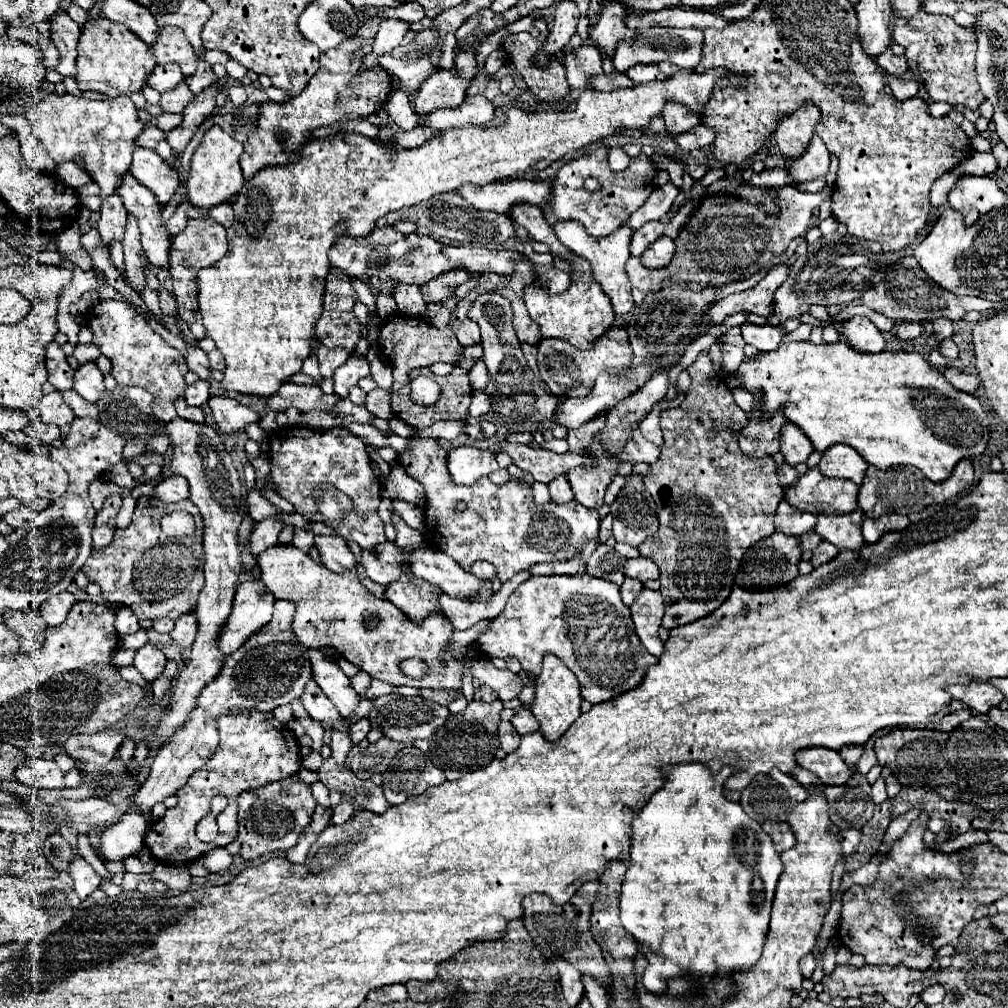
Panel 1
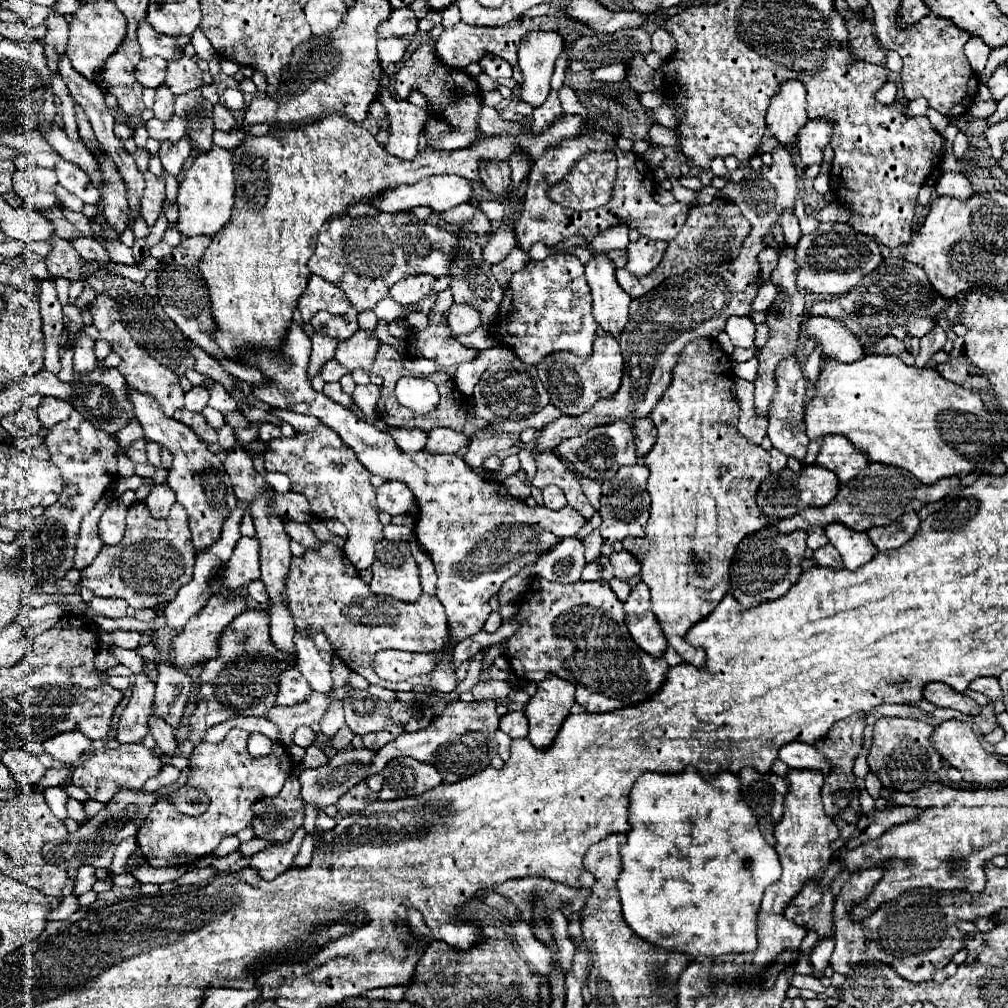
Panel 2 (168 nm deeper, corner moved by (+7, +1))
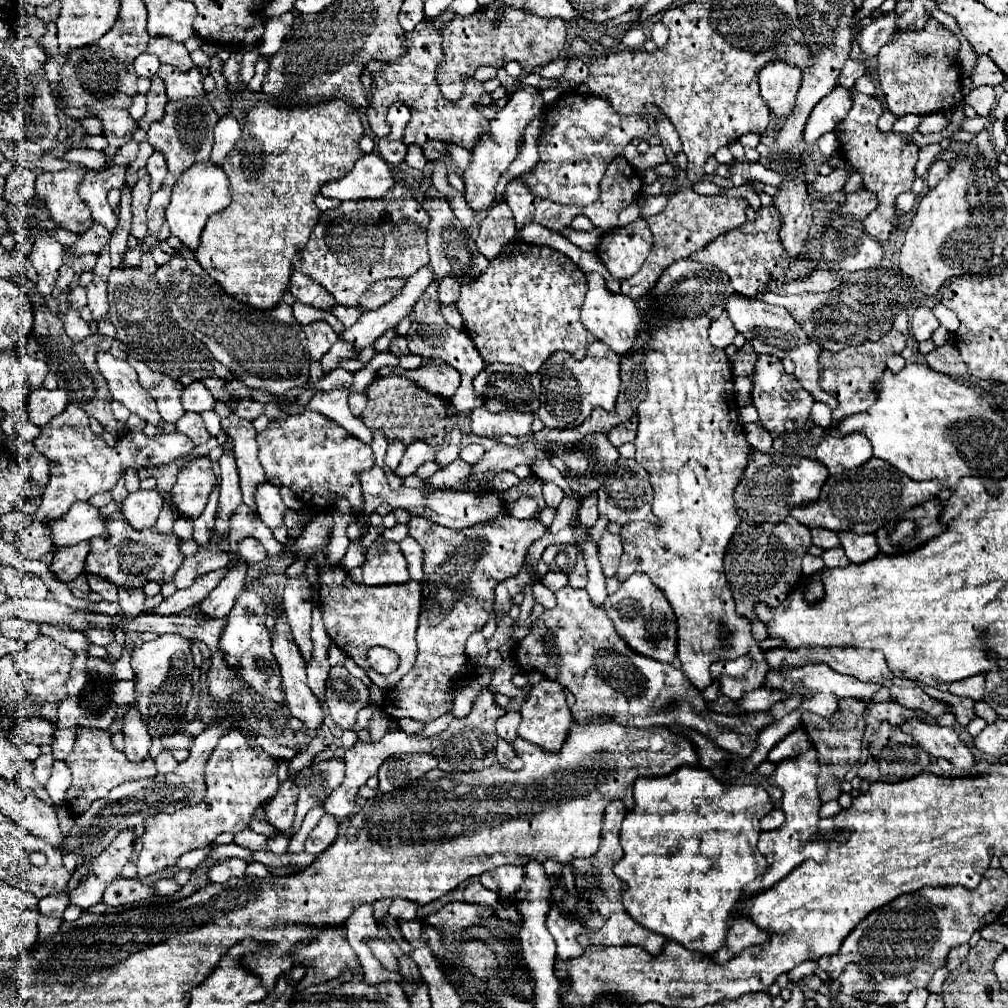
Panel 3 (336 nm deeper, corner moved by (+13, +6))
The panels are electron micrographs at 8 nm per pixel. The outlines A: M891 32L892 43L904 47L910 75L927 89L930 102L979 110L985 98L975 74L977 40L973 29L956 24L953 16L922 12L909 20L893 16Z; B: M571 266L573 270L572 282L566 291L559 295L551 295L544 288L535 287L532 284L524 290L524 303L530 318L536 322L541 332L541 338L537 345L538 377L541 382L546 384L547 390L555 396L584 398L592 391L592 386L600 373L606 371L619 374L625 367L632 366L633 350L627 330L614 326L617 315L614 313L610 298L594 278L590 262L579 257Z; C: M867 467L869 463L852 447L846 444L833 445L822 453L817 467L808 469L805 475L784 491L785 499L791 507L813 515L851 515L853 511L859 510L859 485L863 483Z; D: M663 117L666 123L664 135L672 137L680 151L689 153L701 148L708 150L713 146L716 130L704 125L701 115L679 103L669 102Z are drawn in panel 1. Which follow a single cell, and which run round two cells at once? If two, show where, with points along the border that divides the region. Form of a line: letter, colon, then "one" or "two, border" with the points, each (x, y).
A: one
B: two, border (613, 326), (610, 326), (585, 350), (581, 350), (560, 338), (541, 338)
C: two, border (816, 468), (826, 477), (849, 478), (858, 486)
D: two, border (701, 122), (689, 130), (672, 137)

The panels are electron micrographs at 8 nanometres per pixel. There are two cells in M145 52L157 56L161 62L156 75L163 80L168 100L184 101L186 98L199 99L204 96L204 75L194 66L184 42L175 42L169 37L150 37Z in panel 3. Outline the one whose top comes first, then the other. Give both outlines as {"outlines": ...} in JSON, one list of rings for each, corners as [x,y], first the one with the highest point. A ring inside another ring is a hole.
{"outlines":[[[[150,37],[145,52],[157,56],[161,64],[173,65],[181,72],[188,72],[194,66],[184,42],[175,42],[169,37]]],[[[161,64],[156,75],[163,80],[168,100],[184,101],[204,96],[204,75],[197,68],[193,66],[188,72],[181,72],[173,65]]]]}

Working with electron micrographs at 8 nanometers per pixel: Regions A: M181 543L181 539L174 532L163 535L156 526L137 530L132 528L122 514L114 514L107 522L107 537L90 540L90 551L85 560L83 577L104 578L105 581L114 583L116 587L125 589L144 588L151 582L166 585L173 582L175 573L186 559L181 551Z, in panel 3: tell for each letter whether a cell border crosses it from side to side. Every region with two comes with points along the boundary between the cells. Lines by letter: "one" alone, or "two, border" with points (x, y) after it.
A: one

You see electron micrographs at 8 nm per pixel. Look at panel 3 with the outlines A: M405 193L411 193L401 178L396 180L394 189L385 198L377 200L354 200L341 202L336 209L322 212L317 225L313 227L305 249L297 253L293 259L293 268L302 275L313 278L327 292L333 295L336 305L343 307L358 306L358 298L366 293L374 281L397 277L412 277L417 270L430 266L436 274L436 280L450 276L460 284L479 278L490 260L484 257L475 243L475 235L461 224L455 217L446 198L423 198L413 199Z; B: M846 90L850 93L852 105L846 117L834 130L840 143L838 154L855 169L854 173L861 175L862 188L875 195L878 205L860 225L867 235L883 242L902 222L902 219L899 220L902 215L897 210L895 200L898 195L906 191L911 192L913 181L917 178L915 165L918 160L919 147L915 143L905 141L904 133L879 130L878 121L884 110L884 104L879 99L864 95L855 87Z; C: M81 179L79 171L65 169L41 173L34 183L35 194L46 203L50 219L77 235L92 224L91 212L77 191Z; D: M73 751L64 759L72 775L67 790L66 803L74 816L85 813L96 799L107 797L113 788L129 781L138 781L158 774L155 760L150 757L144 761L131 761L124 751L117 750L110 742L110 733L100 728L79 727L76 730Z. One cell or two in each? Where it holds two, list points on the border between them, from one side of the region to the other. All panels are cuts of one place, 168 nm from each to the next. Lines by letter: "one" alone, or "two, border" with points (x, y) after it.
A: two, border (421, 200), (421, 207), (429, 218), (425, 230), (429, 265)
B: one
C: one
D: one

